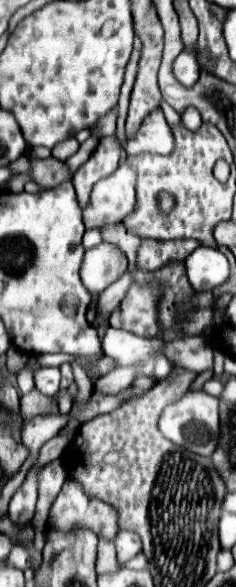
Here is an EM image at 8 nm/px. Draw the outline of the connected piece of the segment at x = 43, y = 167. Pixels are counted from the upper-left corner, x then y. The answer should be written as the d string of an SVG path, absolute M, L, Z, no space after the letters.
M52 156L46 160L32 160L32 180L42 188L56 188L70 178L72 172L68 170L66 162L60 162Z

